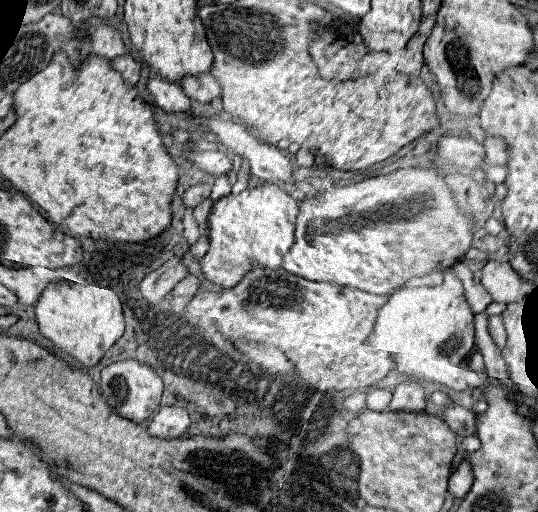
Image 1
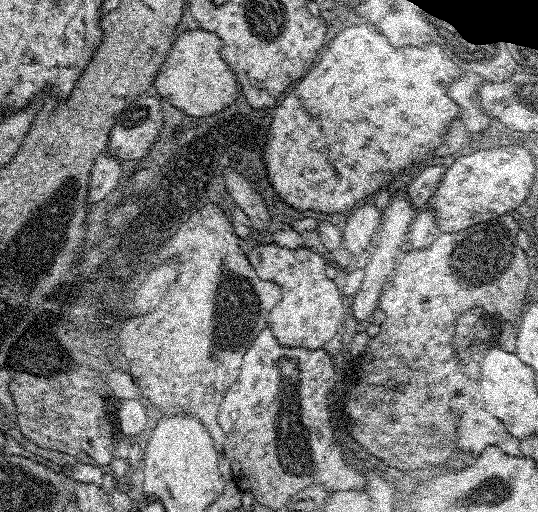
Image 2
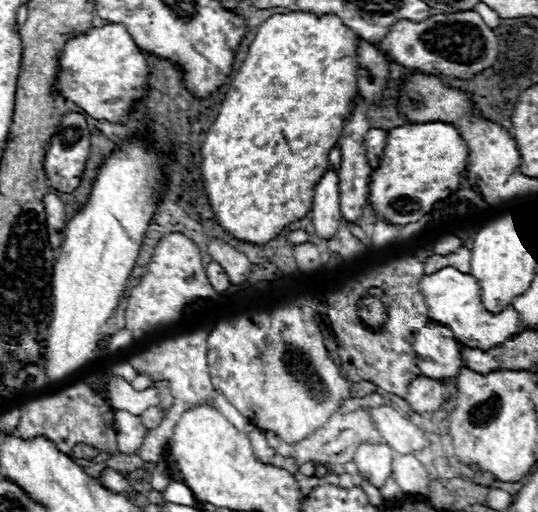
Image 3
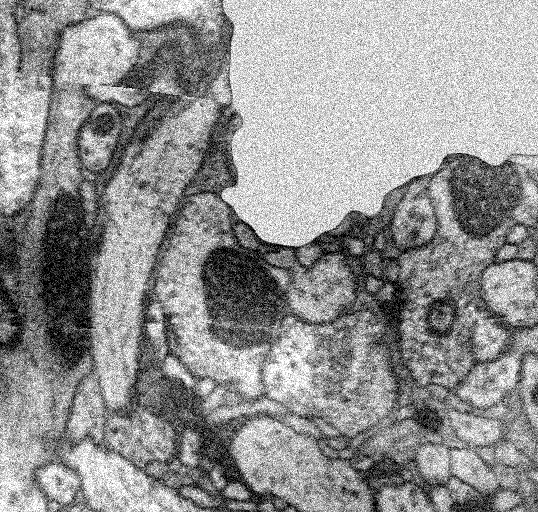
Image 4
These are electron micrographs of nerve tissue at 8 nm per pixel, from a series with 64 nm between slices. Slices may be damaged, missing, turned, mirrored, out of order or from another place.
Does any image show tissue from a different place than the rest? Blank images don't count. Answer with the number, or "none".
none

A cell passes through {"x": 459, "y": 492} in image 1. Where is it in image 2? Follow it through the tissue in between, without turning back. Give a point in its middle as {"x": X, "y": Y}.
{"x": 85, "y": 474}

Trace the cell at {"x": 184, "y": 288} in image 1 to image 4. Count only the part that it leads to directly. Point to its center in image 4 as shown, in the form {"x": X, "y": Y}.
{"x": 246, "y": 236}

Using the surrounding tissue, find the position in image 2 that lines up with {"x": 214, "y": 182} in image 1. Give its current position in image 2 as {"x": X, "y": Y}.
{"x": 338, "y": 248}

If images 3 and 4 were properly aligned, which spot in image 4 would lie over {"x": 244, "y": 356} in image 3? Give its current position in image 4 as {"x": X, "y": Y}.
{"x": 308, "y": 372}

